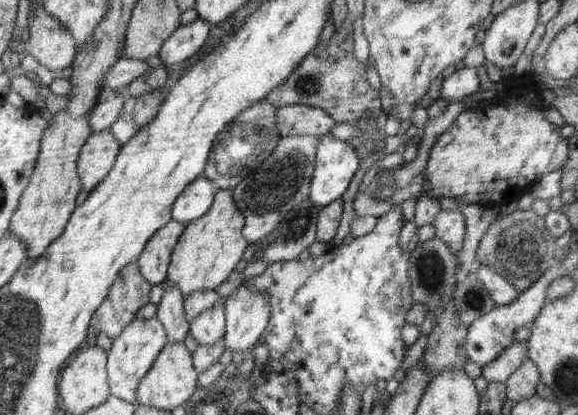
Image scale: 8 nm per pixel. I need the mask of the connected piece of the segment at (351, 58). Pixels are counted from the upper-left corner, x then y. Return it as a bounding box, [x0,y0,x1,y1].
[266,16,383,126]

